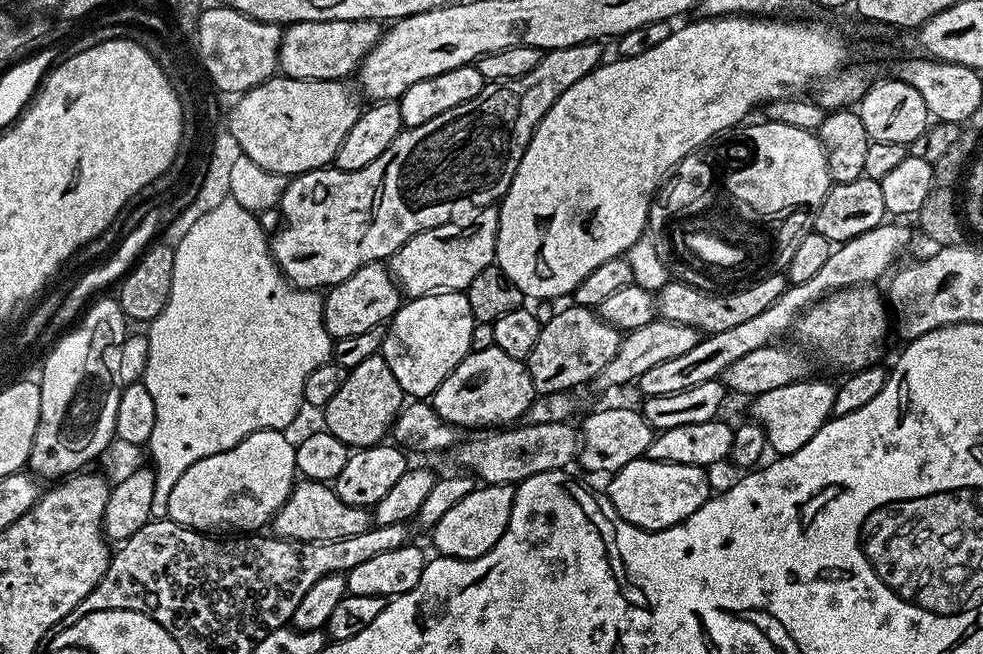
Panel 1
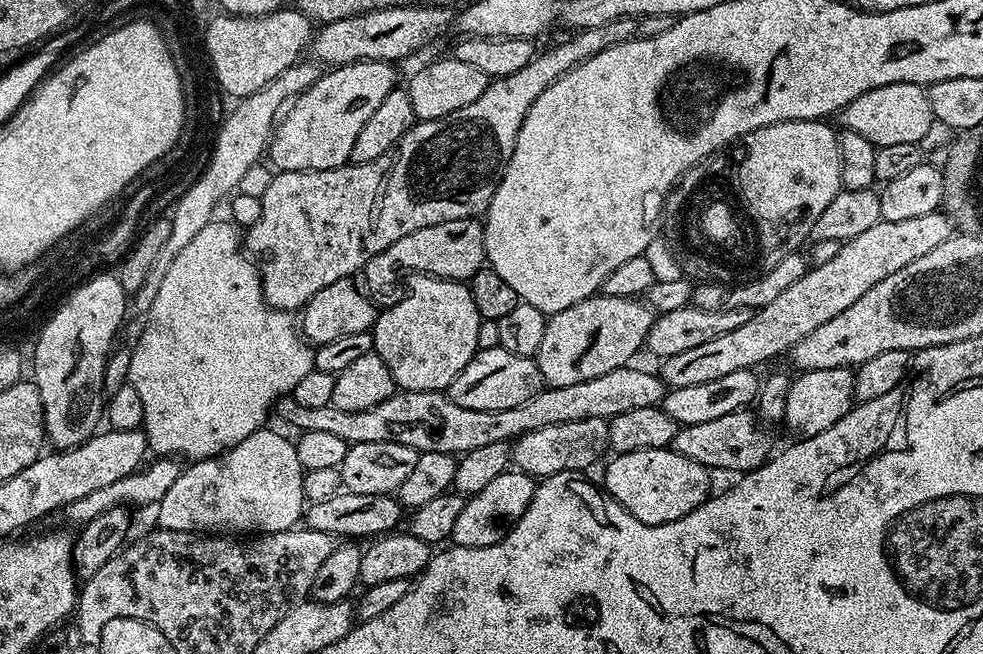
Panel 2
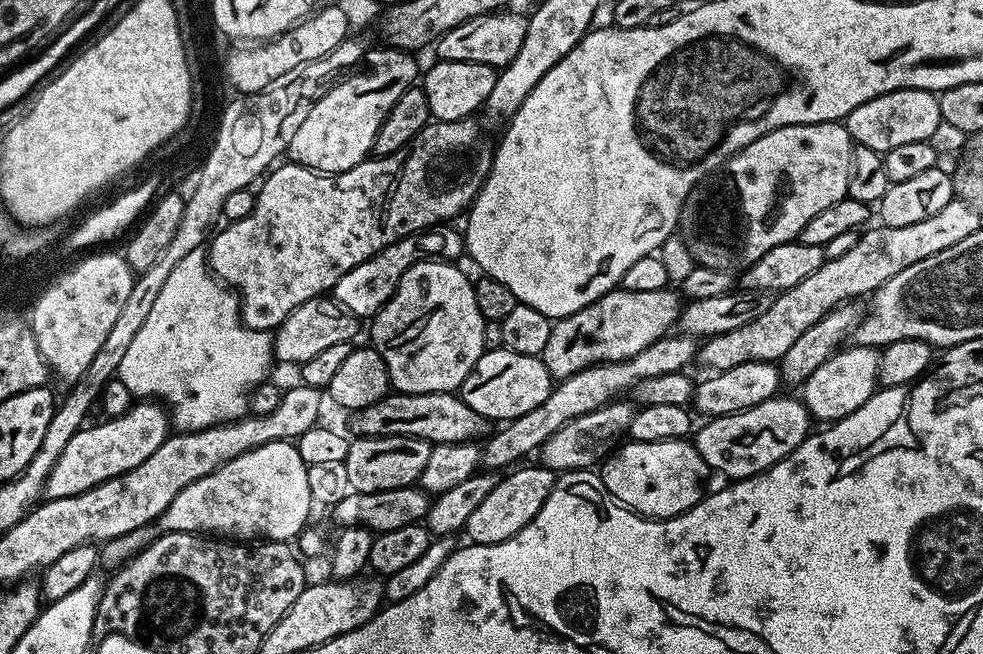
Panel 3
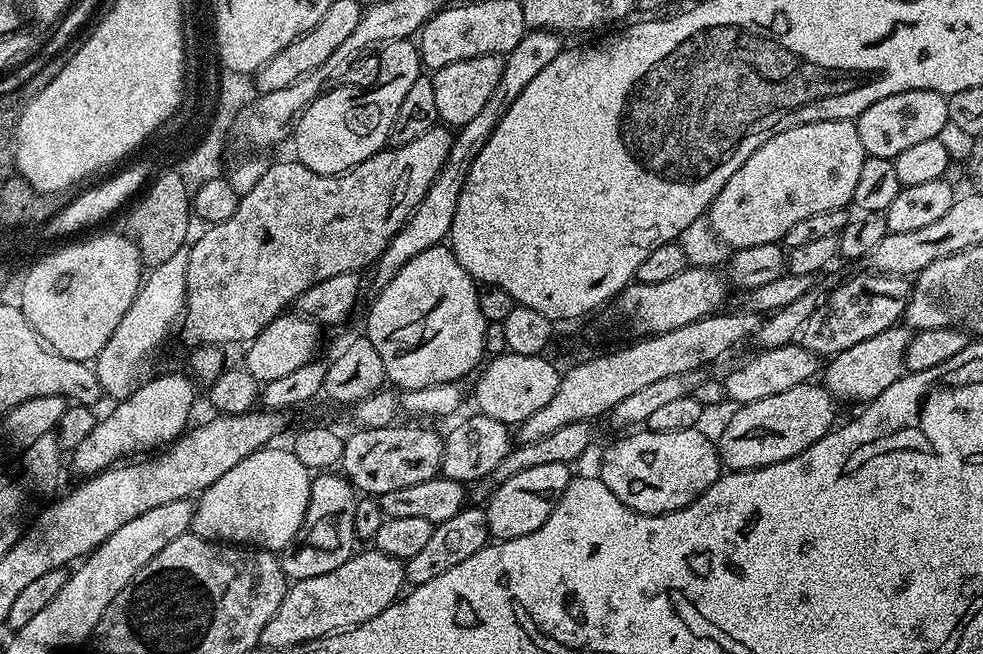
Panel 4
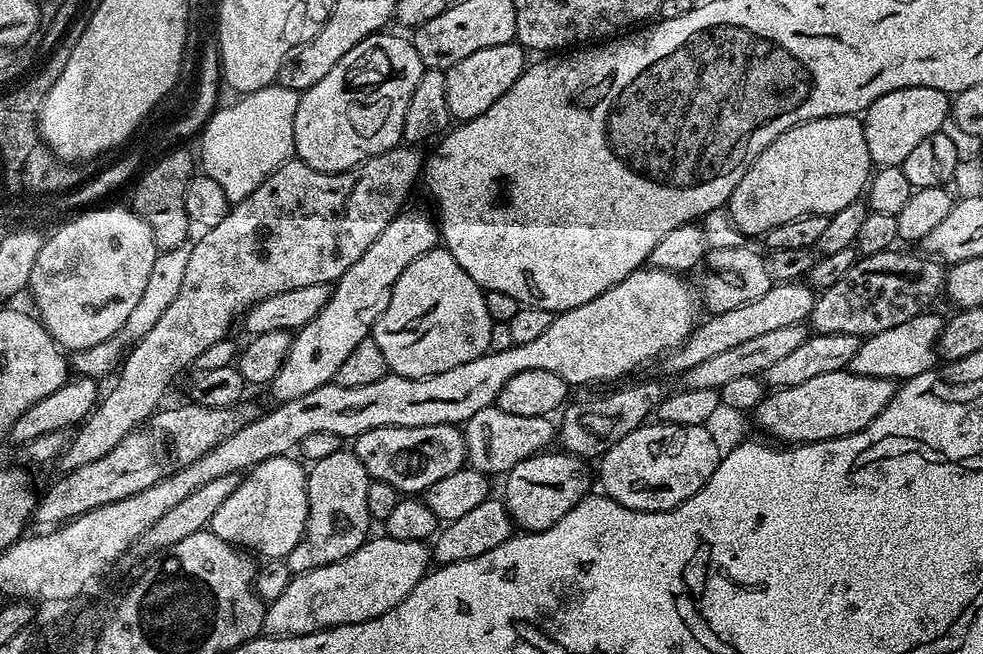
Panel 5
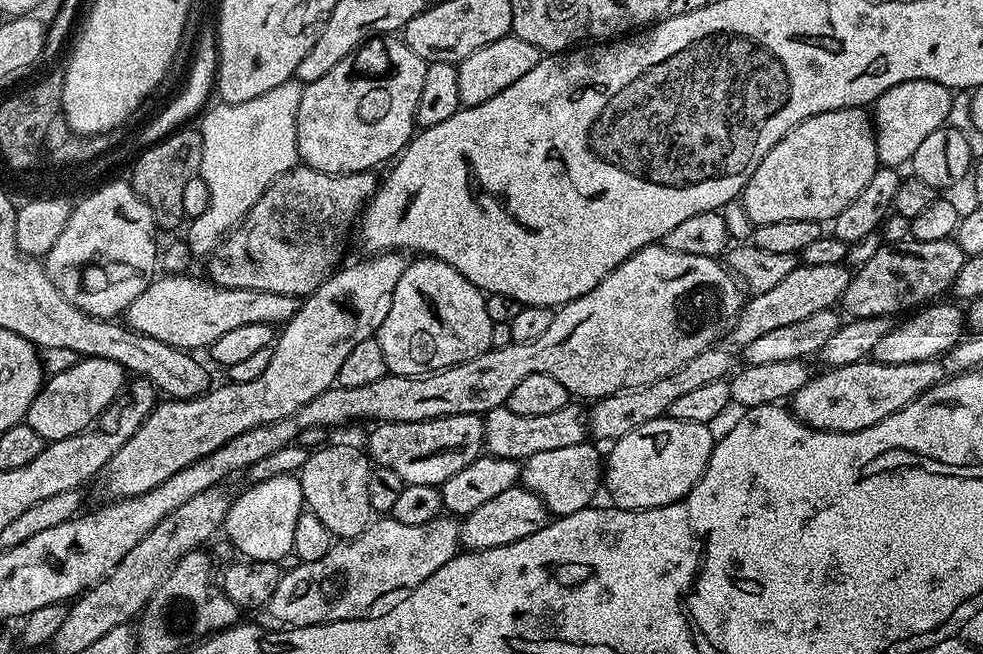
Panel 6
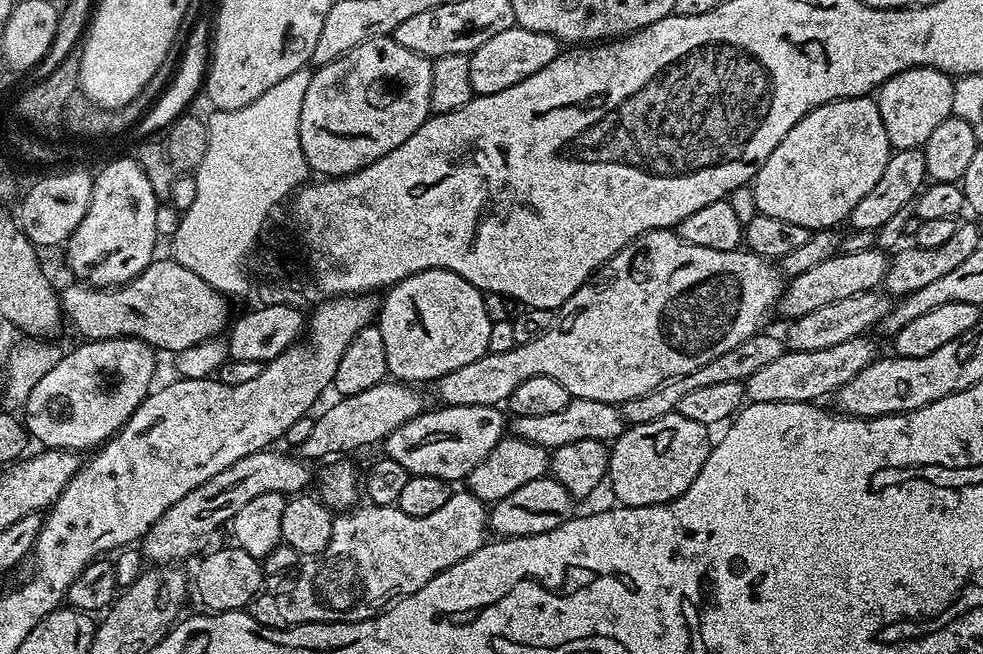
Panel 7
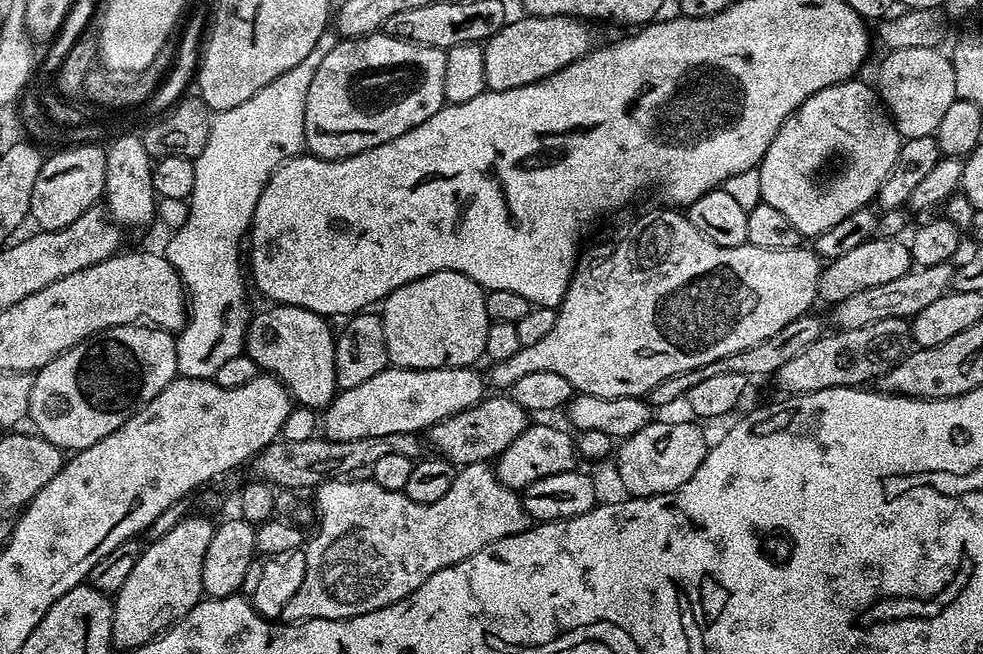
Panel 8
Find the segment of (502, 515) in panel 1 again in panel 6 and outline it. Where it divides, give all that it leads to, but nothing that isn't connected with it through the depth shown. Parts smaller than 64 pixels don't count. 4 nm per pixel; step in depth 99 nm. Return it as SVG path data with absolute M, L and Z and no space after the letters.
M585 442L578 446L565 446L558 450L542 450L542 454L534 454L529 460L523 461L520 470L520 484L529 488L548 507L553 517L574 514L578 510L589 507L596 496L596 491L602 488L602 452L592 442Z

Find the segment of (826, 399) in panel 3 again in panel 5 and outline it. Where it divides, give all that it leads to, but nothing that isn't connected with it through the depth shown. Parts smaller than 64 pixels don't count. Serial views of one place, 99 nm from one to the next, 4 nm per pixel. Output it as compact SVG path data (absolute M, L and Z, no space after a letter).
M932 310L922 311L907 322L890 326L890 330L882 330L867 337L866 342L861 343L858 354L854 354L854 362L850 365L851 371L870 378L885 376L887 380L903 382L937 367L937 345L940 343L945 317L935 316L934 313Z

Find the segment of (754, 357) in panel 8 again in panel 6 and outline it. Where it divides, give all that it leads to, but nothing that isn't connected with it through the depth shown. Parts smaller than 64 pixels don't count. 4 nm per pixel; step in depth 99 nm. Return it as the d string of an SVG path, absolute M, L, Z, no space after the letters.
M713 346L706 349L702 354L698 354L698 358L690 358L686 366L674 370L674 374L666 374L666 378L658 378L658 382L650 382L646 386L637 388L623 388L621 392L601 396L599 400L591 401L586 412L591 439L596 442L621 440L623 436L630 434L630 430L638 430L638 426L646 426L646 422L667 417L672 403L679 397L685 396L687 392L709 382L728 380L737 371L738 352L735 347L724 347Z

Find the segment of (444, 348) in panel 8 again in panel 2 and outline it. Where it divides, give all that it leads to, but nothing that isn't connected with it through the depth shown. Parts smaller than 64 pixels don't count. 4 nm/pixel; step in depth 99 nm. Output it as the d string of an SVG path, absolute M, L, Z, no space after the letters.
M416 274L411 277L412 285L409 283L406 288L406 294L397 304L383 309L377 315L376 326L372 329L372 346L377 356L382 358L382 362L386 362L386 366L390 370L390 374L394 378L397 389L412 392L412 391L430 391L443 393L452 385L454 378L458 378L458 374L462 374L462 370L472 361L472 357L478 351L478 328L481 321L478 314L478 306L474 306L474 298L472 297L471 287L467 283L458 280L447 280L441 276L430 276L427 274Z

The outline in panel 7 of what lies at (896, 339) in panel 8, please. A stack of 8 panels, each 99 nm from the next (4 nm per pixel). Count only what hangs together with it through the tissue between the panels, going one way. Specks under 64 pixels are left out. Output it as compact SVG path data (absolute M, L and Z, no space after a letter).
M856 337L850 342L830 346L828 350L786 350L777 361L770 362L765 369L750 376L745 383L745 395L753 404L784 401L811 403L828 393L831 395L878 358L878 351L870 338Z

